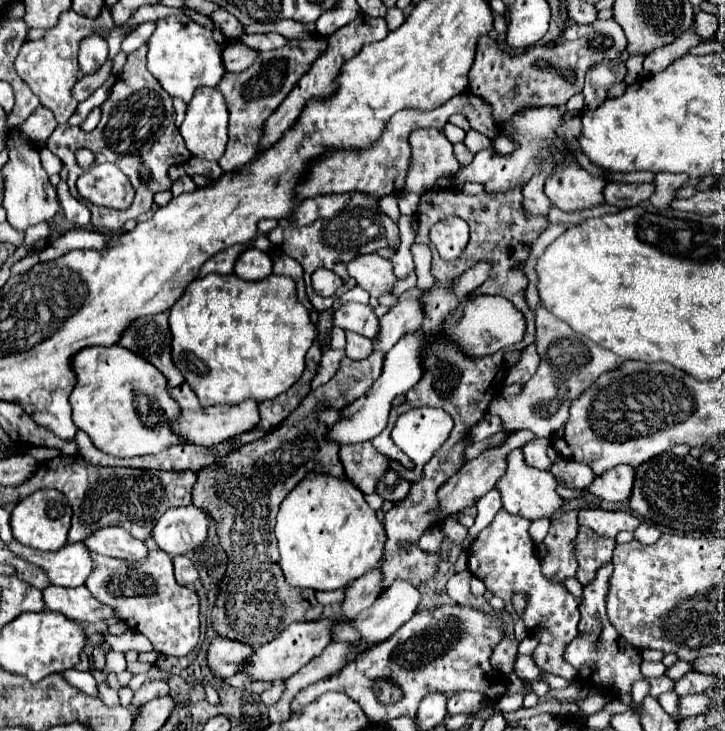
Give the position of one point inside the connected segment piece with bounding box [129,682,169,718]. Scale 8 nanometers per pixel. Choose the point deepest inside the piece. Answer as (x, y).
(149, 690)

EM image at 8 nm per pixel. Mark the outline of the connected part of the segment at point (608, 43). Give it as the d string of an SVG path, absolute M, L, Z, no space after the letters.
M595 20L593 24L567 24L567 28L561 32L561 36L549 44L549 46L535 46L523 54L509 56L499 50L499 44L493 42L489 36L481 36L477 42L477 56L469 72L469 92L475 96L481 96L487 104L491 104L493 122L507 124L513 114L523 112L527 108L539 108L539 106L565 106L565 102L579 94L583 90L583 78L585 72L603 60L619 58L621 52L627 46L627 38L623 34L623 28L615 20Z

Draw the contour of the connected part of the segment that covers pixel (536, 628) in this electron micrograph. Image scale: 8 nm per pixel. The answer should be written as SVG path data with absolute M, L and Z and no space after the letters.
M503 507L498 511L493 521L477 536L477 540L471 544L469 548L469 562L467 562L467 568L473 576L477 576L479 580L485 582L485 586L499 598L505 600L505 604L511 602L511 594L513 592L521 592L527 596L527 608L525 608L525 614L523 614L523 620L525 620L525 626L529 630L531 636L535 636L539 640L539 646L535 648L533 652L533 658L535 658L535 664L543 670L543 672L549 672L549 674L555 674L555 676L561 676L565 680L577 680L577 670L563 658L563 652L565 648L569 646L569 642L577 636L577 624L579 624L579 610L577 610L577 602L575 598L563 590L563 586L547 580L543 574L541 574L541 560L537 558L537 550L535 550L535 544L533 540L529 538L529 526L531 522L525 520L520 516L514 516L509 514Z

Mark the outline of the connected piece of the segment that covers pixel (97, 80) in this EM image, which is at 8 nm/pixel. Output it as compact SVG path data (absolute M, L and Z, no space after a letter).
M107 60L101 70L97 70L97 72L91 74L91 76L83 76L83 78L73 86L73 98L75 98L77 102L87 100L99 86L103 86L103 82L105 82L109 76L111 76L111 62Z

